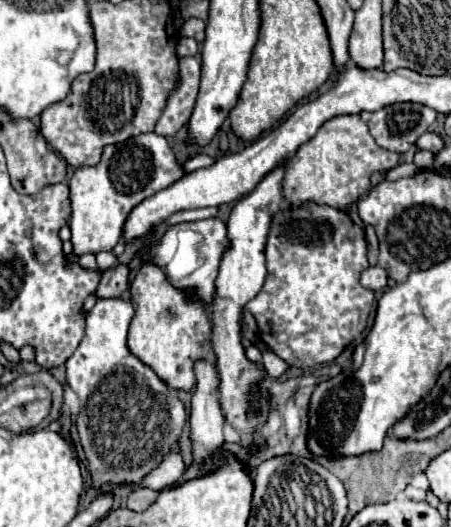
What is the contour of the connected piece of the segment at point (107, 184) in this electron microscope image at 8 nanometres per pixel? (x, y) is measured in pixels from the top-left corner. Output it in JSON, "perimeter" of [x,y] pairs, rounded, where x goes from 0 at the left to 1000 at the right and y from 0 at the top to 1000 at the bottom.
{"perimeter":[[[341,250],[310,254],[271,273],[248,273],[231,281],[226,304],[217,315],[173,319],[155,338],[155,436],[164,482],[217,482],[248,474],[275,448],[279,410],[328,372],[377,353],[381,345],[408,334],[404,315],[390,307],[386,288],[377,285],[364,258]]]}

